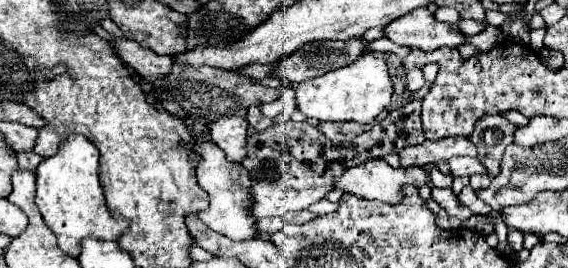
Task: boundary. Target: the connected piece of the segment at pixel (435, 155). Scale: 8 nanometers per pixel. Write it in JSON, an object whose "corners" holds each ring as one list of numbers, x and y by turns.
{"corners":[[449,137,441,141,425,141,417,147,407,147,401,151,403,167,425,167,439,161,449,161,455,155,477,157,475,145,467,137]]}

